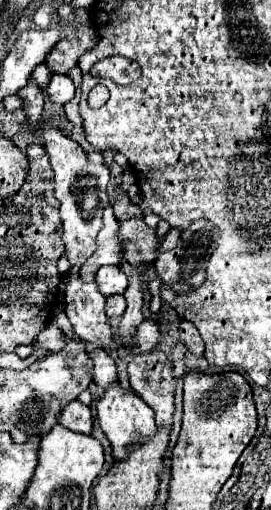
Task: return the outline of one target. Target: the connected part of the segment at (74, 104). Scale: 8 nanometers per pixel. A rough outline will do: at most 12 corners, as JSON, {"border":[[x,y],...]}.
{"border":[[74,96],[64,104],[66,118],[74,126],[82,126],[78,112],[78,98]]}

